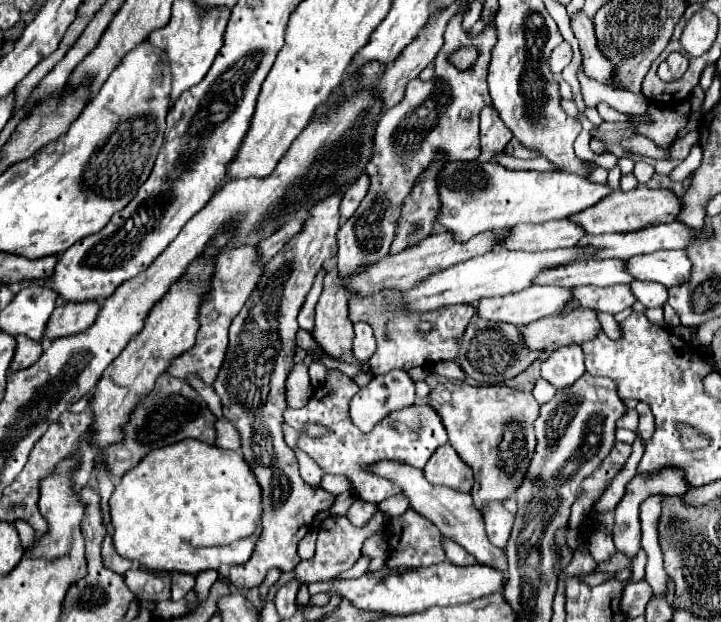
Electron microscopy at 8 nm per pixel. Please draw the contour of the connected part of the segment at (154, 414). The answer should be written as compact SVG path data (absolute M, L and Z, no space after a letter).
M165 373L159 377L153 393L145 397L135 409L135 413L131 415L131 421L125 425L125 439L109 447L107 469L121 477L129 469L133 469L149 451L177 443L187 437L213 445L215 443L215 421L217 417L209 411L207 403L197 395L197 391L185 379L175 379L169 373Z

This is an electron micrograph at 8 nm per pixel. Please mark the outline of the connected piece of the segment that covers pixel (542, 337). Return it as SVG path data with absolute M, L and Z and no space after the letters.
M579 307L567 315L543 317L543 321L533 321L521 327L523 345L531 351L555 351L561 345L573 345L593 339L601 325L597 313Z

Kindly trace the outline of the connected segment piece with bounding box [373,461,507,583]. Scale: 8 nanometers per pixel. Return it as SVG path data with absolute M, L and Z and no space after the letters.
M397 461L375 463L373 471L377 475L381 475L381 477L387 477L387 479L395 481L403 489L403 493L409 497L411 507L417 513L421 513L423 517L427 517L429 521L433 521L439 527L439 531L441 531L443 537L449 537L455 543L459 543L467 553L471 553L477 559L479 565L489 565L489 567L499 569L505 575L505 583L507 583L507 557L505 557L503 549L499 549L499 547L495 547L495 545L491 545L487 541L481 513L475 509L469 493L459 493L455 489L447 489L447 487L441 487L441 485L431 485L425 479L425 475L423 475L421 469L415 469L415 467L397 463Z

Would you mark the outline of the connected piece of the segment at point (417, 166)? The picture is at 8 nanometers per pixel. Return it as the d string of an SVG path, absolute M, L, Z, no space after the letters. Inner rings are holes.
M469 3L447 23L445 45L434 59L433 79L413 79L407 85L405 99L389 109L375 127L375 157L367 161L365 169L371 181L369 191L353 217L349 217L337 233L337 267L343 277L349 277L349 273L375 263L389 253L403 201L407 193L411 193L419 173L423 173L435 157L447 157L447 161L473 161L479 157L479 113L483 107L493 107L487 89L487 69L497 37L495 25L489 25L477 35L463 29L461 23L467 11ZM467 45L479 47L481 55L475 69L459 71L448 61L448 56L451 51Z

